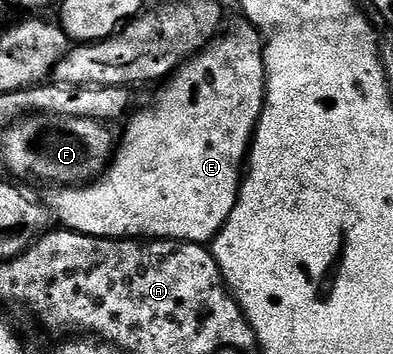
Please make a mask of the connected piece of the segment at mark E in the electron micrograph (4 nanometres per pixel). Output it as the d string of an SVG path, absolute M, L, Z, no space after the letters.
M251 25L236 27L233 31L225 30L223 34L212 40L207 47L204 47L188 59L181 63L167 79L163 80L160 92L152 99L149 107L144 107L141 111L131 112L128 124L124 127L124 136L119 136L118 146L115 148L112 162L104 170L104 174L99 179L79 187L57 186L48 196L42 199L45 207L48 208L51 218L56 219L61 228L69 231L77 231L79 235L89 235L99 239L139 239L141 241L151 241L154 239L175 239L177 243L198 243L201 245L211 244L216 238L216 234L226 225L230 213L240 196L240 185L242 182L242 168L248 158L248 152L252 145L252 137L256 134L256 126L260 120L260 114L264 108L264 45L257 28Z

